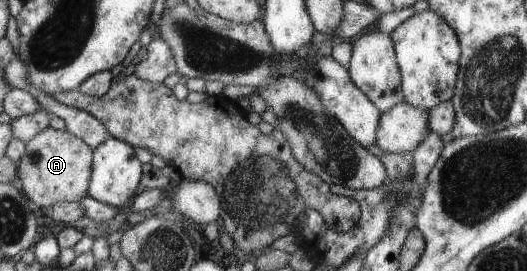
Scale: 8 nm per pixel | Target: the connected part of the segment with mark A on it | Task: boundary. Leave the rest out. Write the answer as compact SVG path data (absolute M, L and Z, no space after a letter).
M46 128L27 143L19 164L25 196L41 209L60 202L79 202L89 193L93 177L93 147L70 130Z

